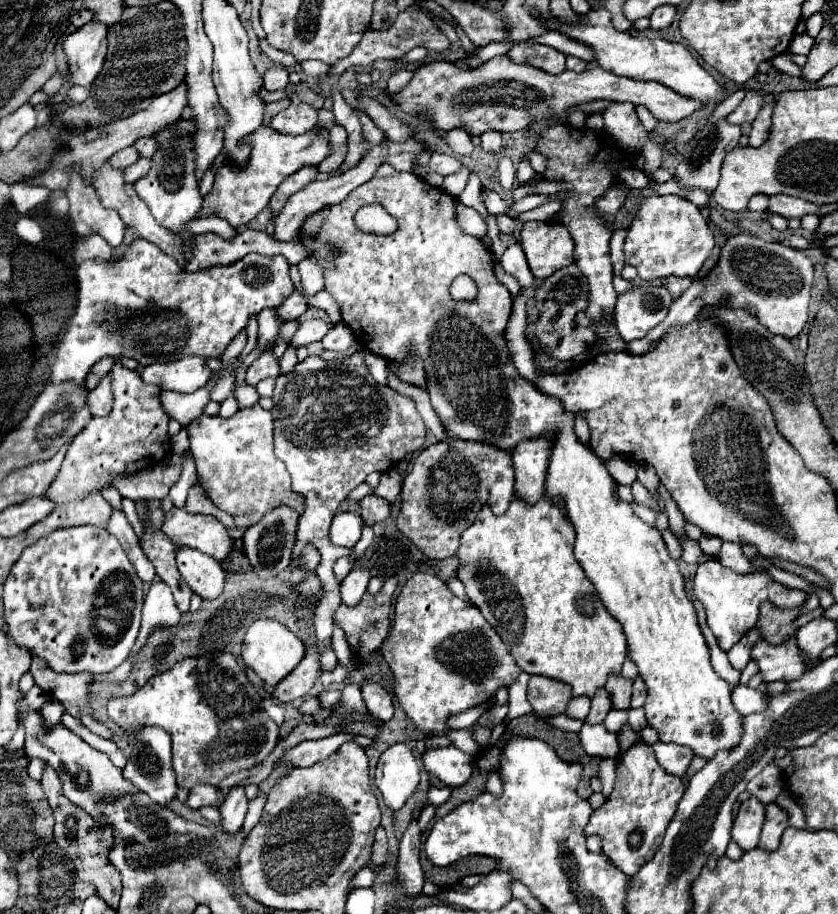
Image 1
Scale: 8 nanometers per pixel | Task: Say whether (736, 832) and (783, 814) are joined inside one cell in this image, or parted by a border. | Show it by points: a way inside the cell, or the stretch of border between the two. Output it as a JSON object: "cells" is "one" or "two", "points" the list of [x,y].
{"cells":"two","points":[[758,846],[762,826],[765,822],[767,804]]}

